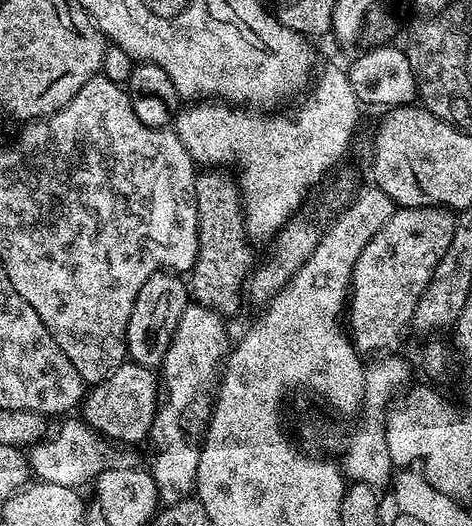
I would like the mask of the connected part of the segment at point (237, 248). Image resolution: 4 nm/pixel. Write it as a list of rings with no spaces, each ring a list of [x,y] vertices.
[[[207,168],[195,176],[195,199],[197,200],[197,245],[195,256],[190,263],[191,278],[189,277],[189,294],[198,305],[216,310],[218,314],[230,316],[239,310],[243,298],[245,302],[245,287],[253,269],[251,262],[252,243],[247,237],[247,229],[243,223],[243,199],[239,197],[239,188],[234,181],[226,178],[224,171],[219,168]]]

